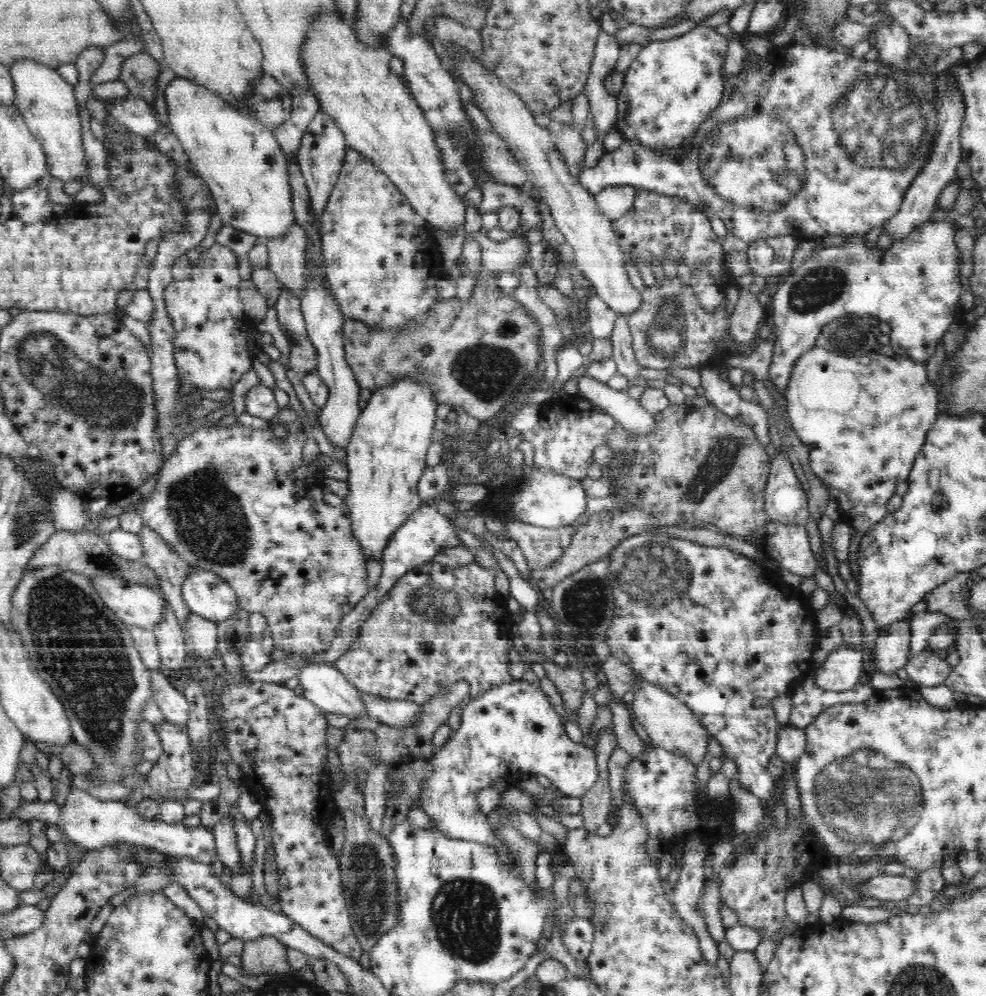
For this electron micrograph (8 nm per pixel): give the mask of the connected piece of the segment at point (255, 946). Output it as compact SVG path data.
M272 936L245 942L241 957L236 960L247 976L290 974L287 947Z

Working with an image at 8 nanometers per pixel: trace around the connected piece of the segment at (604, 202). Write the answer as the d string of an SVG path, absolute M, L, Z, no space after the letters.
M614 185L603 188L595 194L595 199L598 208L613 221L632 208L637 191L638 189L633 186Z

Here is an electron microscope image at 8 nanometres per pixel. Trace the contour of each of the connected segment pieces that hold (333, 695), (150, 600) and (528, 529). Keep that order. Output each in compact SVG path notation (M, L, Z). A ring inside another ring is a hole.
M308 663L297 676L304 696L324 712L344 714L351 720L366 716L360 690L333 663Z
M114 575L91 577L102 603L124 624L154 628L168 610L166 598L146 585L130 583Z
M509 521L504 526L511 540L520 546L531 570L546 568L560 560L578 530L572 525L561 528L532 527L520 521Z

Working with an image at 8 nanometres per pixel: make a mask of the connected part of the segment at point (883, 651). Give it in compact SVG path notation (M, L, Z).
M908 620L901 621L898 628L894 628L894 632L889 632L890 636L886 636L886 640L876 640L876 650L872 659L873 672L892 674L907 663L911 623Z

